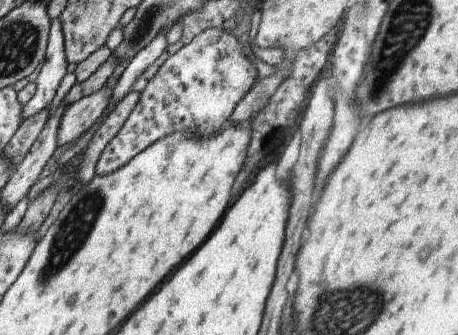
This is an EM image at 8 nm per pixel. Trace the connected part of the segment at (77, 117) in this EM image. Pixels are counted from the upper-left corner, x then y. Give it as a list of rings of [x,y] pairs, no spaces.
[[[116,81],[114,86],[104,86],[100,88],[98,92],[94,92],[80,100],[72,103],[66,112],[62,114],[62,120],[60,126],[58,126],[58,146],[66,146],[66,144],[72,144],[74,140],[78,140],[92,125],[101,118],[102,114],[108,110],[110,106],[110,100],[112,100],[112,94],[114,94],[114,88],[116,88]]]

